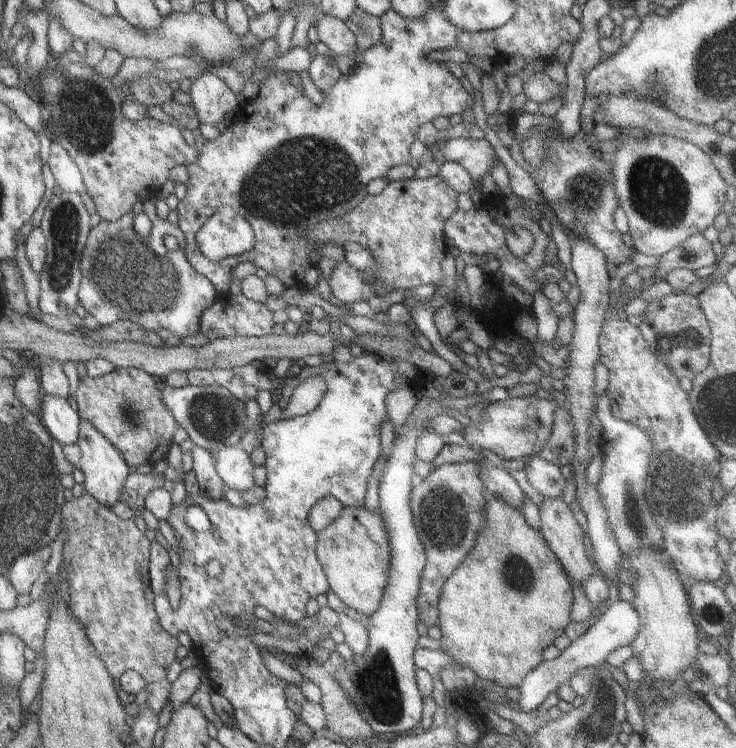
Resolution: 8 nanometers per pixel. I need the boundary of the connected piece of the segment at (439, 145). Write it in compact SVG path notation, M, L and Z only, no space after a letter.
M467 136L433 142L427 146L433 159L439 162L453 161L459 163L473 182L481 182L485 172L490 172L496 156L487 140L471 139Z

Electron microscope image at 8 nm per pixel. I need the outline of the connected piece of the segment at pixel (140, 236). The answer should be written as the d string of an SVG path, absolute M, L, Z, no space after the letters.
M156 197L142 200L142 212L137 215L129 211L115 222L101 219L89 229L79 258L81 280L77 291L78 304L82 305L85 312L93 316L100 326L123 319L149 332L167 330L176 336L193 336L198 333L201 312L213 304L218 292L207 278L191 268L184 254L184 234L177 225L157 216L155 200Z

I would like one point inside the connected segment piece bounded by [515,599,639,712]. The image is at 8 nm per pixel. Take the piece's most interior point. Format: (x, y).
(617, 626)

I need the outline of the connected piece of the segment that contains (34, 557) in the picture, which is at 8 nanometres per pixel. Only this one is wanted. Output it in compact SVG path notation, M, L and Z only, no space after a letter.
M49 545L42 546L33 552L17 556L9 565L6 578L17 594L29 593L33 582L43 570L50 552Z

